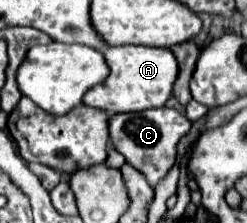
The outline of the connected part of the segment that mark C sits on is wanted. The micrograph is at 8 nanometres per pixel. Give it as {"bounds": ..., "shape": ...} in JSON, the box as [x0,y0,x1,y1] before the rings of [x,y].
{"bounds":[109,107,191,187],"shape":[[[169,107],[145,109],[137,113],[119,113],[109,119],[109,133],[111,133],[113,145],[127,159],[127,163],[131,163],[147,177],[149,185],[153,187],[173,167],[175,145],[189,131],[189,127],[191,127],[191,121],[177,109],[169,109]]]}

